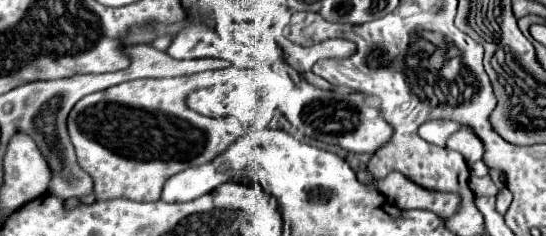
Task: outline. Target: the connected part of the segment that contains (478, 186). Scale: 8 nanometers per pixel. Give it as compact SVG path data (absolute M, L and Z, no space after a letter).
M485 175L485 177L471 177L469 185L471 185L471 191L473 191L477 197L483 197L483 195L497 195L497 193L499 193L497 185L491 181L489 175Z

